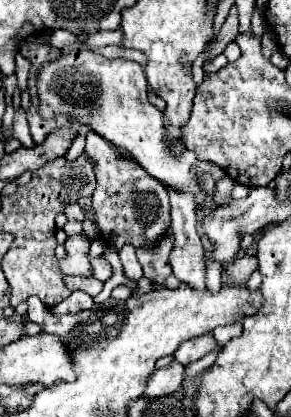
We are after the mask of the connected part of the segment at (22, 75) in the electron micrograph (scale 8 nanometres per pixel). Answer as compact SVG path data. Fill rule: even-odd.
M18 54L16 56L16 77L17 86L21 91L27 87L30 69L31 62Z

